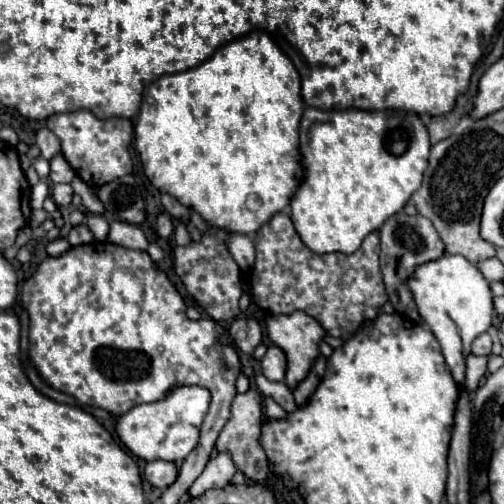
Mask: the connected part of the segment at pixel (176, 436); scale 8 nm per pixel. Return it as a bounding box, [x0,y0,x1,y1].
[115,386,211,462]

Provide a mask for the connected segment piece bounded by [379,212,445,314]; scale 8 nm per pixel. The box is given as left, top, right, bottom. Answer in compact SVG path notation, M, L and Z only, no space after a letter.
M397 212L379 228L379 236L381 236L381 272L383 272L387 296L393 304L395 312L403 314L407 304L413 300L411 292L407 290L407 280L413 274L415 266L421 262L435 260L435 258L443 256L445 246L437 234L437 230L433 228L431 220L421 214L409 216L405 212Z

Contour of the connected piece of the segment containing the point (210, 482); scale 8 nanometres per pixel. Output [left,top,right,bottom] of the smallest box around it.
[189,454,235,498]

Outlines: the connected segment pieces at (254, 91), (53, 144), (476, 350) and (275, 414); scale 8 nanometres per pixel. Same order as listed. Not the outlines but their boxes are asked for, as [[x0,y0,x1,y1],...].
[[135,30,303,234],[37,128,61,160],[471,332,491,356],[265,396,285,418]]

